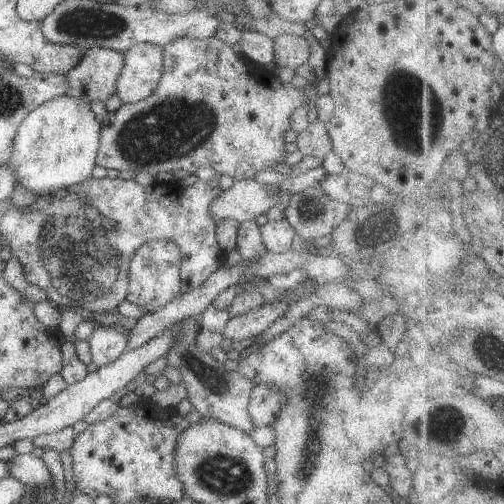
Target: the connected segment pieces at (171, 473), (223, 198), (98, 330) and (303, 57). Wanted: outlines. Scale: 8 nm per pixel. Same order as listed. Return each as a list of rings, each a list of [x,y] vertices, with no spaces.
[[[151,403],[140,406],[137,410],[132,410],[132,408],[118,408],[112,417],[109,417],[107,420],[102,420],[101,422],[96,422],[90,424],[86,430],[83,432],[77,433],[75,436],[75,442],[70,450],[70,454],[74,459],[74,486],[76,487],[76,492],[85,493],[87,496],[90,496],[93,500],[96,499],[99,495],[108,495],[115,503],[128,503],[135,499],[167,499],[170,501],[181,500],[185,495],[184,484],[179,480],[177,475],[177,465],[175,462],[175,451],[177,448],[177,443],[181,433],[184,433],[186,428],[189,428],[191,423],[186,420],[186,418],[180,416],[174,410],[170,409],[160,409],[157,405]]]
[[[243,179],[236,181],[234,185],[223,191],[211,205],[209,213],[216,222],[223,219],[243,221],[254,221],[260,215],[266,215],[273,207],[279,204],[279,191],[272,190],[270,185],[256,181],[255,179]]]
[[[96,324],[89,340],[92,360],[97,367],[108,365],[127,351],[128,336],[114,328]]]
[[[281,35],[273,40],[273,62],[278,67],[298,69],[307,64],[309,44],[303,37]]]

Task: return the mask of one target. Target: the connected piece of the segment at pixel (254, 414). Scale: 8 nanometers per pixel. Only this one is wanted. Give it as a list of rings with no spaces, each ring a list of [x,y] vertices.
[[[254,386],[249,401],[249,416],[254,426],[272,425],[286,402],[287,399],[279,391],[266,386]]]

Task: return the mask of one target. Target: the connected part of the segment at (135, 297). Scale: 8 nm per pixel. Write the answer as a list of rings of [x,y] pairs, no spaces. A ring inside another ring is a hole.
[[[159,239],[144,244],[129,263],[126,300],[147,312],[160,309],[181,293],[180,266],[181,255],[174,242]]]

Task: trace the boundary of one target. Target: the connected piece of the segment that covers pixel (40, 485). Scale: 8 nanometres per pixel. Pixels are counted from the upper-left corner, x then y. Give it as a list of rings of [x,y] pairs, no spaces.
[[[31,453],[18,454],[7,463],[9,464],[11,477],[31,488],[44,489],[53,482],[49,466],[44,464],[44,460],[40,456],[37,458]]]

